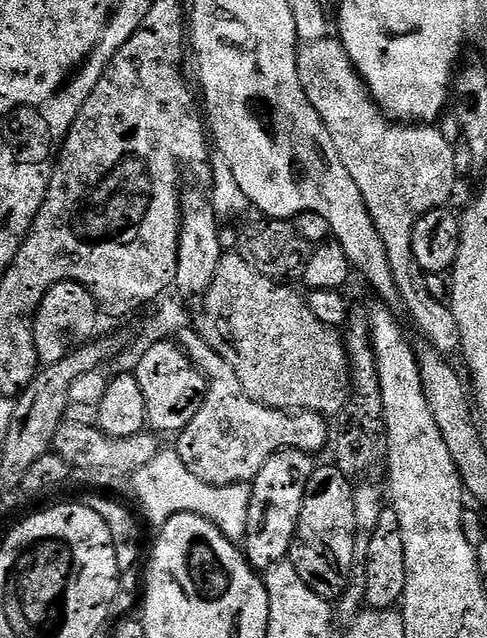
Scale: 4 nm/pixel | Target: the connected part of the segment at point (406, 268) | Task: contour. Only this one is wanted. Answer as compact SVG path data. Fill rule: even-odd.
M327 37L313 43L304 43L296 52L296 64L298 81L302 81L302 89L310 105L314 105L314 113L322 117L322 125L326 125L326 133L330 133L330 141L334 141L334 149L338 149L338 157L342 157L342 165L346 165L346 173L350 173L354 185L358 185L358 193L362 193L362 201L366 201L366 209L378 229L378 237L382 237L382 245L386 245L386 261L394 277L399 302L404 302L413 325L424 334L423 342L441 355L452 357L455 351L457 354L461 350L458 321L454 321L454 313L447 302L439 303L432 296L426 273L414 257L412 234L416 222L435 207L445 206L456 187L458 176L454 169L454 143L439 131L439 126L409 125L389 119L372 99L364 78L354 69L339 38Z

